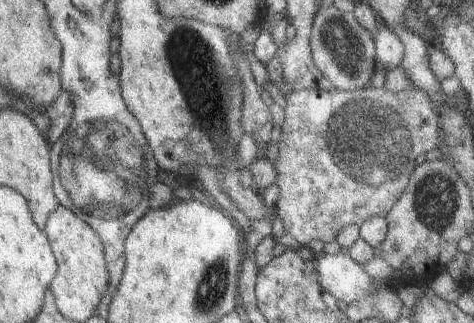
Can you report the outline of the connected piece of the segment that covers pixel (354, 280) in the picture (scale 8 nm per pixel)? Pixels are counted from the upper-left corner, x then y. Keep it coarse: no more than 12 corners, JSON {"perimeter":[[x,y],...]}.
{"perimeter":[[318,253],[320,287],[350,305],[372,289],[362,265],[348,255]]}

